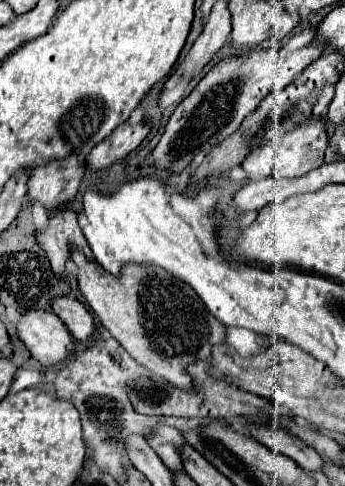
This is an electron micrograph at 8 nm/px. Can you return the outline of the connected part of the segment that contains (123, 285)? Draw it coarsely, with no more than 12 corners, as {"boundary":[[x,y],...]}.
{"boundary":[[80,249],[80,293],[154,375],[224,343],[194,289],[156,265],[110,275]]}

